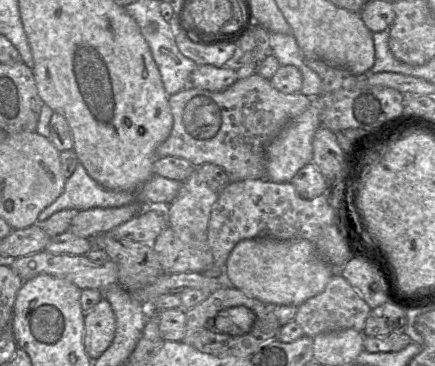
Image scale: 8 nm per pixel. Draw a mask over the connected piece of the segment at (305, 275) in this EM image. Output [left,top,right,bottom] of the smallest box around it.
[225,238,334,306]

